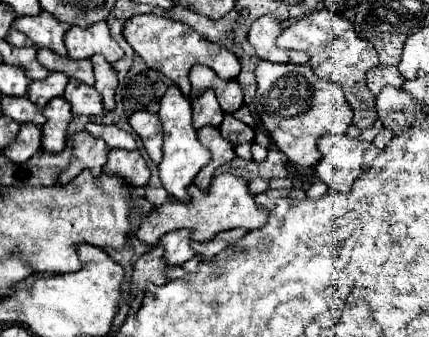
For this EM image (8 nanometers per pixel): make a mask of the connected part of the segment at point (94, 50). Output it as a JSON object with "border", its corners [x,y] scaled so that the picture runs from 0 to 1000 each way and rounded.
{"border":[[[242,59],[228,71],[210,71],[200,83],[168,77],[154,101],[154,142],[159,166],[168,166],[172,178],[238,160],[261,190],[289,166],[284,142],[256,107],[252,71]]]}

